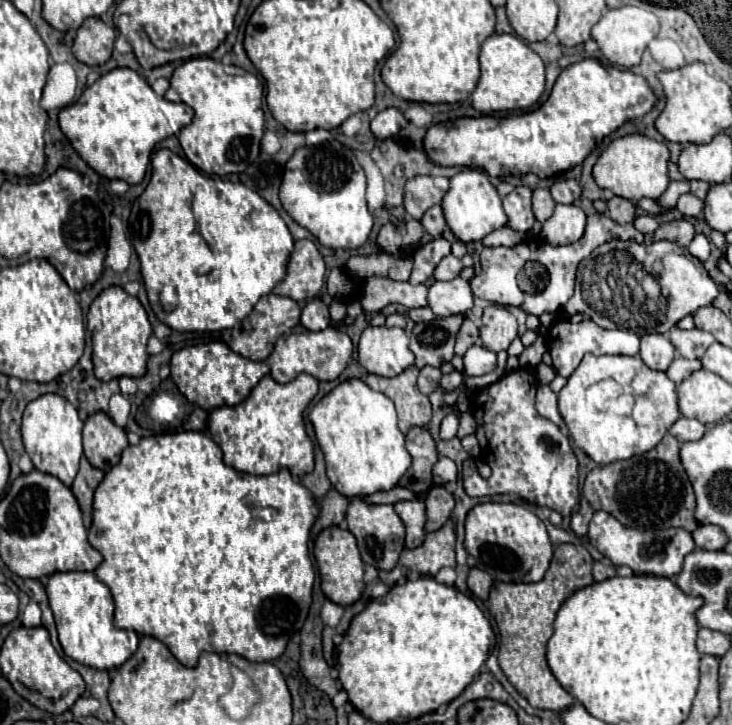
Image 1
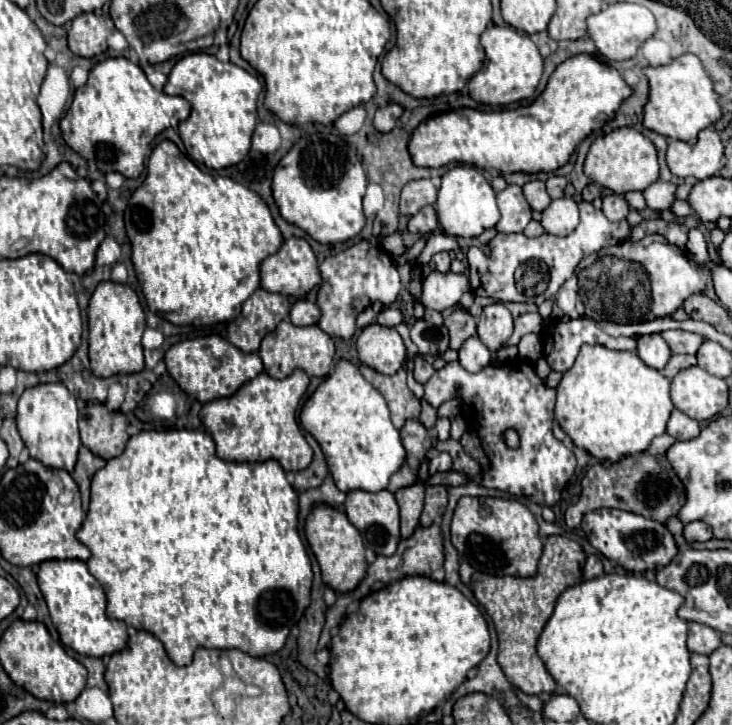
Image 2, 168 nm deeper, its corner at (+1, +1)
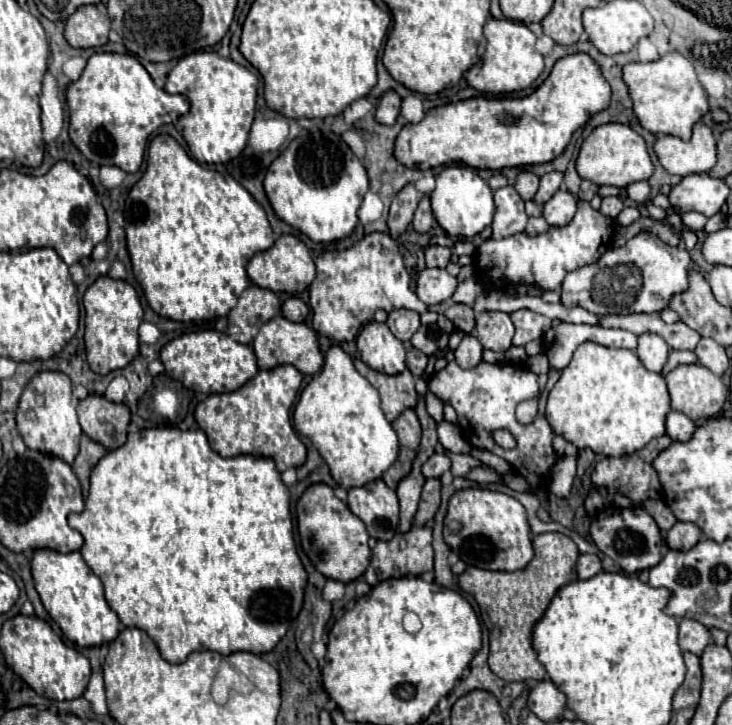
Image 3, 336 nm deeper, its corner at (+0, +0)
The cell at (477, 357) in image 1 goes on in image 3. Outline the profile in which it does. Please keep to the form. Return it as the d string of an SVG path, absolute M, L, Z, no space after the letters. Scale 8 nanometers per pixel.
M466 335L460 345L454 351L456 355L456 363L464 369L468 367L476 367L482 361L482 345L474 335Z

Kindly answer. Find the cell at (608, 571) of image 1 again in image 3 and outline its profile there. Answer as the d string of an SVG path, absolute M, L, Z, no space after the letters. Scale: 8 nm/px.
M580 555L576 571L578 571L578 579L590 579L596 573L600 573L600 559L598 559L598 555Z

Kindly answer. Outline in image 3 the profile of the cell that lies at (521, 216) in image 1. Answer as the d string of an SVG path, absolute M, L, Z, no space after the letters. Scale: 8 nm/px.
M502 187L494 191L494 221L492 221L492 239L504 239L514 233L522 233L528 221L524 213L524 201L514 187Z

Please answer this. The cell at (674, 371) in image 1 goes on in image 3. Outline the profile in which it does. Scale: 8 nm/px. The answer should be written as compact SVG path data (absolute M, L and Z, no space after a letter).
M670 351L670 355L668 355L668 363L666 363L666 367L664 367L664 375L668 373L668 371L672 371L672 369L676 369L678 365L684 365L684 363L694 363L696 361L696 355L694 355L694 351Z

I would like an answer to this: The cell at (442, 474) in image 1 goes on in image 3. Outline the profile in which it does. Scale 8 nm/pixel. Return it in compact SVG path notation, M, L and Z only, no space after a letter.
M434 453L424 465L422 465L422 475L424 477L440 477L450 469L450 459L446 453Z

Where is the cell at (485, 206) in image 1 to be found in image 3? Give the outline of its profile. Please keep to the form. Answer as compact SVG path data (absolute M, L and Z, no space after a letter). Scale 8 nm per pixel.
M452 165L444 167L436 175L436 189L430 193L434 219L438 225L450 235L460 239L472 239L478 235L484 227L492 223L494 217L494 201L492 201L492 189L488 183L476 173L476 169L466 165Z

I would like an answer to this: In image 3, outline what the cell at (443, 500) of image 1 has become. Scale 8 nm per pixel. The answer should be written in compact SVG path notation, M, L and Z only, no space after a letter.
M426 479L418 511L414 515L414 525L430 525L434 519L434 513L438 511L440 505L440 481L438 479Z

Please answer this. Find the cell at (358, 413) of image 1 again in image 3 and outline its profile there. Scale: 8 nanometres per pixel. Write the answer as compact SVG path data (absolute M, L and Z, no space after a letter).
M332 345L324 353L322 371L318 375L314 375L314 379L300 393L298 405L294 409L294 427L300 435L306 435L312 441L312 445L318 449L318 453L328 463L330 475L334 477L334 481L342 483L346 489L360 487L368 481L380 479L384 475L384 471L398 457L398 437L380 409L378 391L356 371L350 355L338 345Z

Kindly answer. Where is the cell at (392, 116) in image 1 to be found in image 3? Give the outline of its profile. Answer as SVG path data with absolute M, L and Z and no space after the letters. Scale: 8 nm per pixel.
M386 91L380 101L378 101L378 109L376 109L376 121L382 125L394 125L396 117L400 115L400 95L396 91Z

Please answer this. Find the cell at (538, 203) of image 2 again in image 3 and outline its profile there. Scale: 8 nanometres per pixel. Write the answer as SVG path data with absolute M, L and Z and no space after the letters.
M522 171L522 173L518 173L518 177L514 179L514 189L518 191L518 195L520 195L524 201L528 201L528 199L534 199L536 189L538 189L538 183L540 183L540 179L538 179L534 173Z

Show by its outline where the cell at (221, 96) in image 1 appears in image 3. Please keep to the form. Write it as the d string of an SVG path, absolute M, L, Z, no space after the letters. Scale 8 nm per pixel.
M198 51L178 61L168 73L164 89L190 99L190 111L178 119L176 129L188 143L192 157L198 163L226 163L242 153L248 143L248 131L254 121L258 77L246 67L224 59L218 53Z

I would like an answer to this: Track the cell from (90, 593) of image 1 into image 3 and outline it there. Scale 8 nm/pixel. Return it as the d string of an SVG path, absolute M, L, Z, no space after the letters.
M34 549L30 565L44 609L74 645L98 647L110 643L118 635L118 615L108 607L100 579L86 565L80 551L58 553L54 549Z

